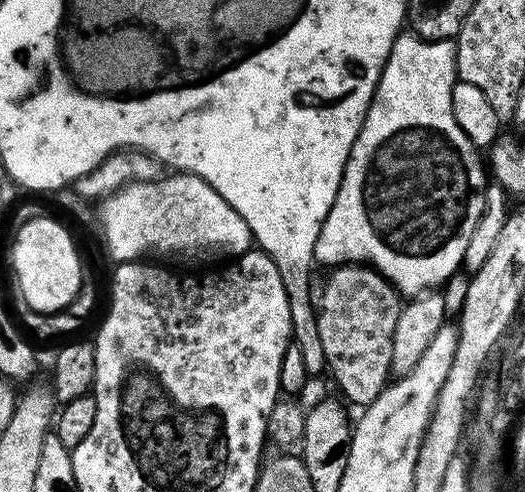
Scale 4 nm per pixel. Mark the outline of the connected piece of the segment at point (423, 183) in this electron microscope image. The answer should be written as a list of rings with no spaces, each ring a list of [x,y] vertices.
[[[400,34],[395,39],[395,45],[379,75],[379,85],[375,87],[375,93],[371,99],[369,110],[363,119],[361,130],[357,134],[357,142],[353,142],[353,150],[349,150],[349,158],[343,167],[341,186],[337,190],[337,198],[321,226],[321,234],[317,238],[315,247],[316,261],[321,265],[338,266],[341,264],[362,264],[370,266],[380,272],[386,280],[390,280],[396,289],[404,297],[414,298],[428,290],[438,289],[446,284],[452,275],[460,271],[465,250],[468,249],[469,240],[483,216],[486,206],[485,189],[489,184],[489,176],[485,171],[485,160],[481,157],[480,149],[475,143],[457,126],[457,118],[453,118],[453,86],[457,83],[455,74],[455,46],[449,40],[422,40],[414,34]]]

